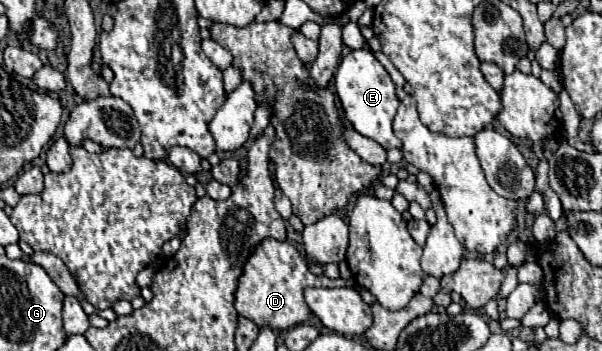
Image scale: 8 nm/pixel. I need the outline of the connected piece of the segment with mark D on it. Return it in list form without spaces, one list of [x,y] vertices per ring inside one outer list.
[[[265,239],[245,263],[245,273],[239,279],[235,293],[235,307],[241,317],[255,321],[259,327],[289,329],[311,317],[311,309],[303,299],[307,287],[355,287],[353,279],[329,279],[325,275],[313,275],[307,261],[289,241]]]

